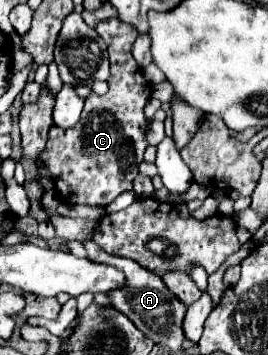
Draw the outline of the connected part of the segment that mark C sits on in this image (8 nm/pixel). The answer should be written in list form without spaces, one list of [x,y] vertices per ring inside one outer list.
[[[117,18],[103,20],[97,24],[97,32],[107,42],[107,52],[111,60],[111,76],[107,81],[109,92],[105,96],[97,96],[91,92],[85,98],[85,108],[81,114],[81,120],[69,128],[57,128],[53,126],[49,130],[49,140],[45,150],[37,156],[37,166],[45,166],[51,174],[57,190],[71,190],[71,204],[109,204],[113,198],[117,198],[121,192],[133,188],[133,178],[139,174],[139,164],[143,162],[143,152],[147,148],[145,132],[147,132],[147,118],[144,108],[147,100],[151,98],[151,86],[145,82],[139,64],[131,56],[131,46],[137,38],[137,30],[127,22],[121,22]]]

